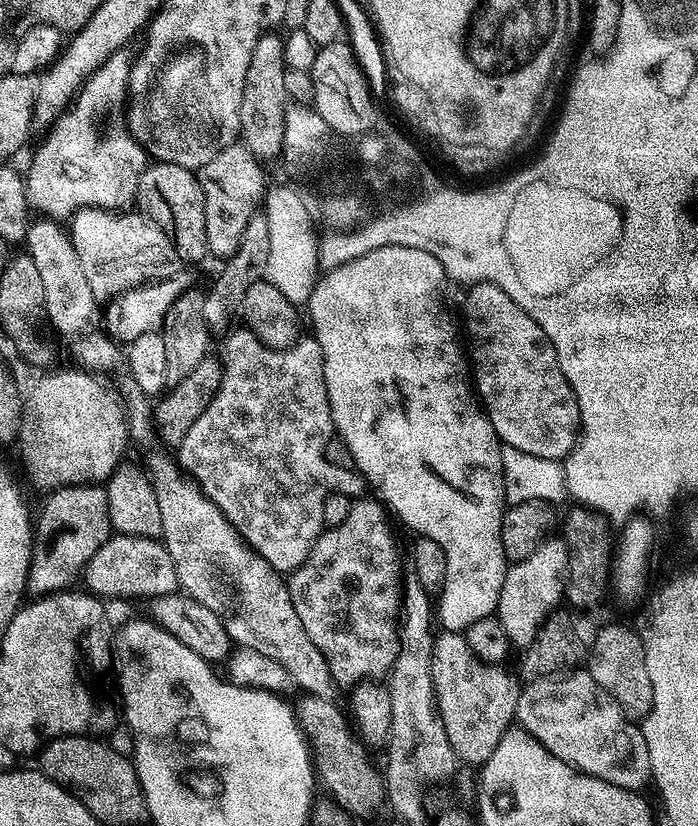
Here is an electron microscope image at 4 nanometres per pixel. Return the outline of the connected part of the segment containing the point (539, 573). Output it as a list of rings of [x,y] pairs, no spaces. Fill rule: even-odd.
[[[562,538],[543,540],[530,558],[517,560],[509,567],[494,615],[506,630],[513,649],[523,650],[531,646],[545,618],[561,607],[567,584],[568,551]]]

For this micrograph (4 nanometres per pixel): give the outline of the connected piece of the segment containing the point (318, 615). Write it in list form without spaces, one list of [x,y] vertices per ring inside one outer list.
[[[379,499],[356,500],[350,506],[350,512],[342,522],[325,527],[320,537],[312,544],[312,549],[302,567],[287,577],[290,598],[294,602],[294,610],[298,610],[298,618],[302,618],[302,626],[306,626],[306,634],[310,634],[310,642],[322,650],[322,658],[328,663],[328,674],[333,685],[345,684],[351,686],[360,684],[363,680],[376,680],[387,677],[394,666],[394,660],[398,658],[400,649],[400,625],[398,621],[402,616],[402,575],[400,576],[400,552],[396,549],[396,536],[392,533],[393,521],[390,513]]]

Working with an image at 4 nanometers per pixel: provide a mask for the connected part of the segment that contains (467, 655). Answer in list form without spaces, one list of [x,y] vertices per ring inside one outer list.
[[[443,630],[433,635],[430,674],[436,710],[457,761],[482,766],[494,754],[502,734],[513,727],[522,684],[506,669],[477,658],[474,650],[470,650],[467,635]]]

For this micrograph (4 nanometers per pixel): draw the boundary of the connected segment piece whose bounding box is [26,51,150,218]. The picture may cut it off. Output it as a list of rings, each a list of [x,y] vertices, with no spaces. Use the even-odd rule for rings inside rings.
[[[118,51],[110,57],[106,63],[100,67],[92,76],[88,77],[88,81],[76,93],[76,99],[65,109],[64,114],[56,119],[56,123],[51,125],[47,131],[48,137],[40,144],[40,149],[32,156],[32,165],[26,171],[26,187],[28,189],[28,202],[33,209],[36,208],[37,213],[43,214],[48,218],[65,218],[71,217],[73,214],[80,211],[81,208],[106,208],[109,210],[124,210],[129,207],[128,203],[133,203],[136,200],[136,191],[138,190],[138,182],[142,178],[144,169],[150,163],[150,157],[144,151],[144,147],[133,138],[131,132],[128,131],[128,121],[126,119],[126,101],[128,99],[128,70],[130,67],[129,57],[124,57],[123,51]]]

